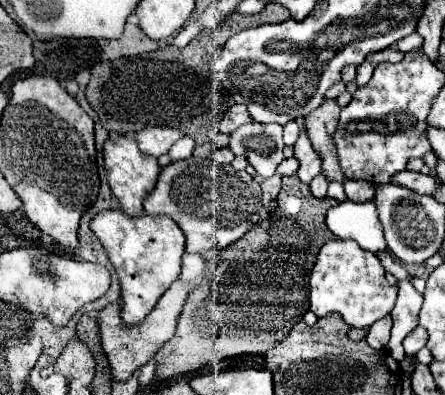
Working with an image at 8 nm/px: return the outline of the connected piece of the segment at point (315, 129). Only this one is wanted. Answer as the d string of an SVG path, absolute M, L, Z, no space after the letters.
M324 99L324 103L306 117L306 133L312 141L312 147L316 147L320 159L324 159L324 175L330 181L344 183L346 175L344 171L340 171L340 161L336 159L336 143L332 143L338 115L340 107L336 105L336 101Z

